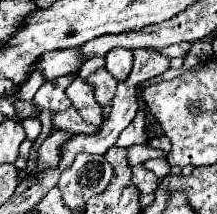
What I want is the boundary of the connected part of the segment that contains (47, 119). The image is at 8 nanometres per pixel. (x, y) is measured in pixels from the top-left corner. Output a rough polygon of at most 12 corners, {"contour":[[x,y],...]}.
{"contour":[[77,72],[55,78],[37,90],[42,132],[31,148],[27,172],[35,170],[37,148],[52,133],[51,112],[71,106],[65,88]]}

